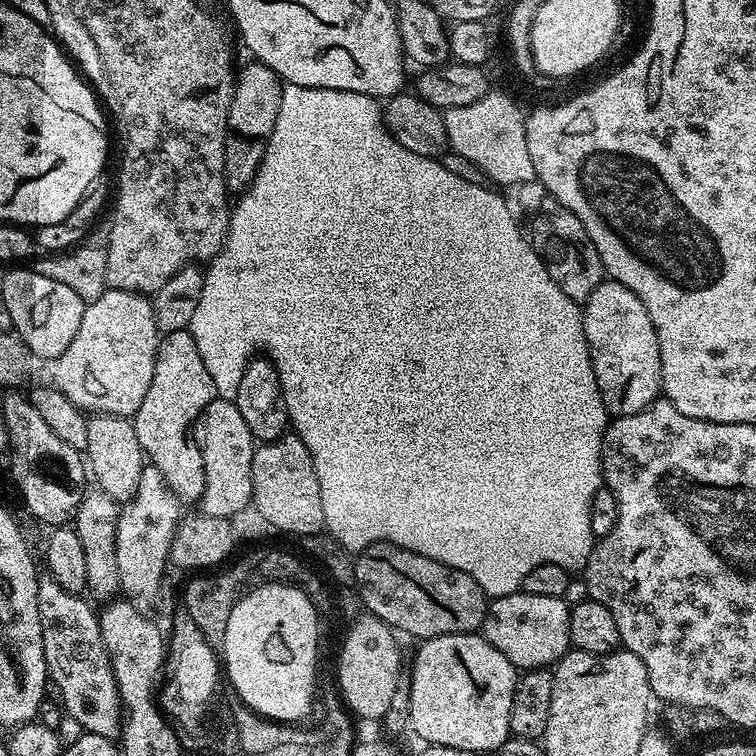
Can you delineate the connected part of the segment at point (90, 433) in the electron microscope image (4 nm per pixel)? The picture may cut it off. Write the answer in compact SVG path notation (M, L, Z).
M92 414L87 417L87 421L83 455L90 469L90 476L96 479L95 487L107 494L111 500L117 502L131 500L138 490L141 470L146 466L146 457L144 451L140 449L138 434L134 430L132 420L126 416Z

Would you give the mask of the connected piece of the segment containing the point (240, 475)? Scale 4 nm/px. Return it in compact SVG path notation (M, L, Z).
M219 398L204 407L204 415L198 421L198 432L204 435L204 493L200 495L198 508L206 516L229 517L238 514L252 503L252 459L258 444L250 434L238 406L231 400Z

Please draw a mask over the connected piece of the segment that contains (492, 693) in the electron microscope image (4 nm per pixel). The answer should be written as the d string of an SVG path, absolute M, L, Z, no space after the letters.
M463 632L445 636L429 636L412 660L410 677L411 731L414 730L428 744L441 744L457 748L462 754L468 752L492 752L503 749L510 739L510 706L514 702L518 669L502 654L502 650L484 639L483 635Z

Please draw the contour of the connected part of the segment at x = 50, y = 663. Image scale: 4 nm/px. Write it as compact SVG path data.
M41 575L38 579L38 618L42 626L42 650L48 667L48 679L60 691L60 700L64 703L64 712L81 724L85 733L93 736L115 737L122 723L122 705L120 691L108 661L108 655L100 633L100 618L93 605L83 595L62 590L58 582L50 575Z

